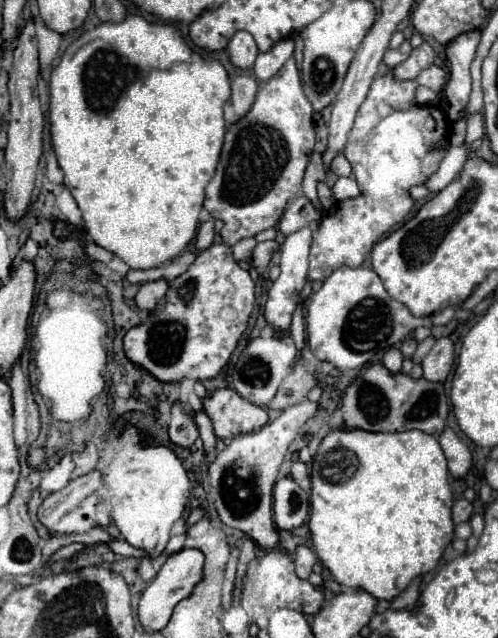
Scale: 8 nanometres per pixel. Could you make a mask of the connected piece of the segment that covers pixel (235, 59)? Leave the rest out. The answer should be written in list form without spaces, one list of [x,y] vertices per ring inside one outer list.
[[[238,31],[228,43],[228,51],[230,61],[240,69],[250,69],[258,57],[256,41],[248,31]]]

